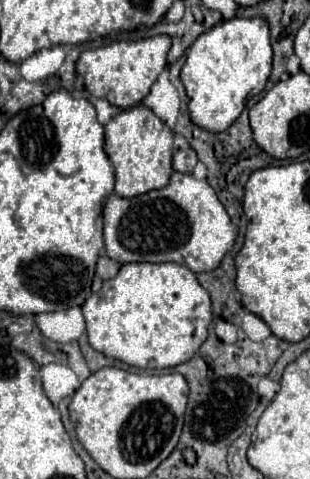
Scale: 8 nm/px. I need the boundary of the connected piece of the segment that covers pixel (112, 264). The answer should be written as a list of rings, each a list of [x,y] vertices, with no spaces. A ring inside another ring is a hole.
[[[101,256],[101,258],[97,260],[95,284],[99,284],[99,282],[103,282],[103,280],[113,278],[113,276],[119,272],[119,268],[121,268],[121,264],[117,264],[115,260],[111,260],[111,258],[107,258],[107,256]]]

